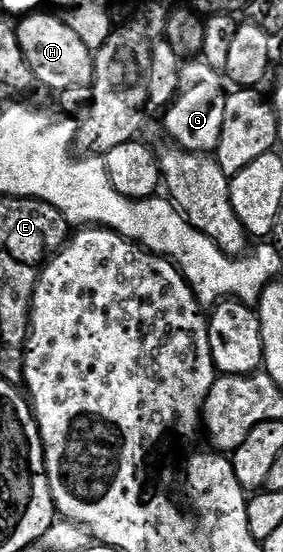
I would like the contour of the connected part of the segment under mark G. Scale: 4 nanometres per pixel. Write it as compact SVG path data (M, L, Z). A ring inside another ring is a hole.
M188 60L180 67L180 83L176 98L163 111L164 130L173 138L175 145L192 154L208 154L215 151L218 136L222 136L222 116L226 113L225 79L221 71L210 68L203 60Z

